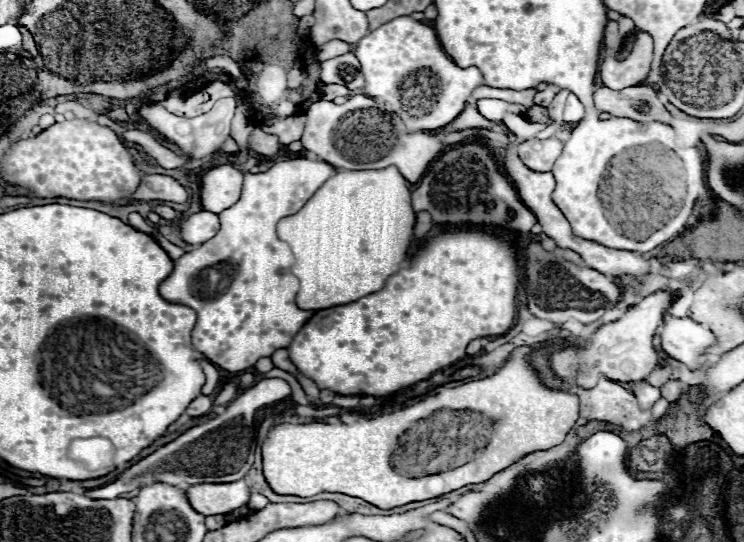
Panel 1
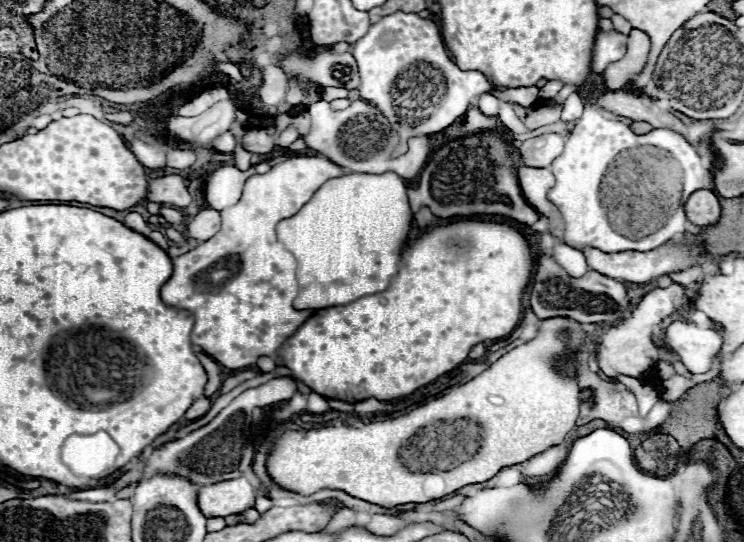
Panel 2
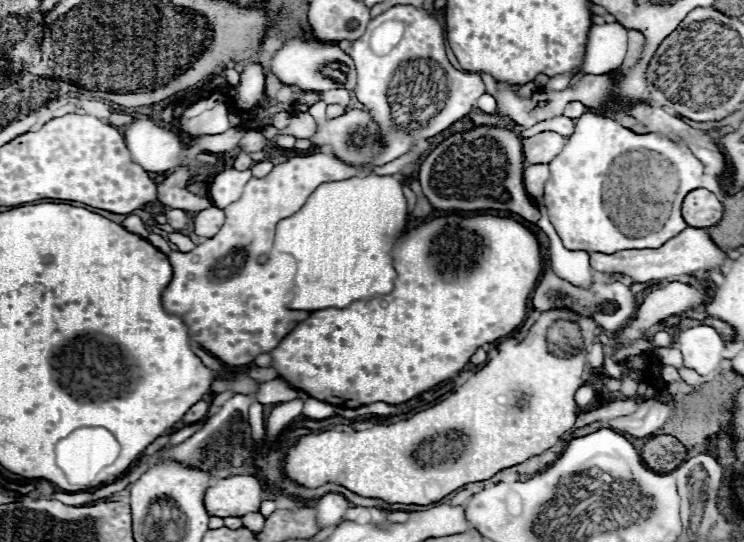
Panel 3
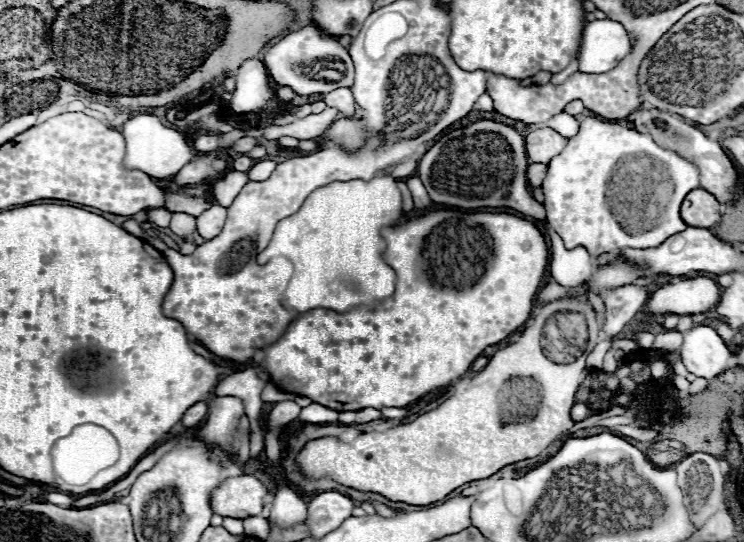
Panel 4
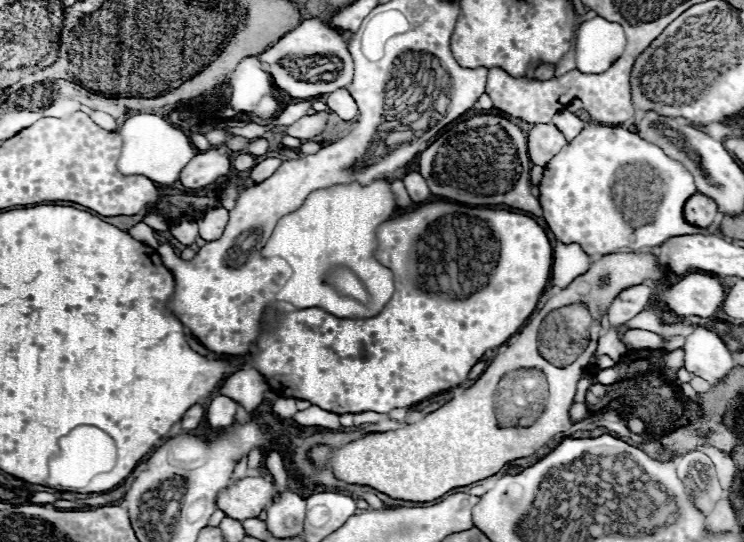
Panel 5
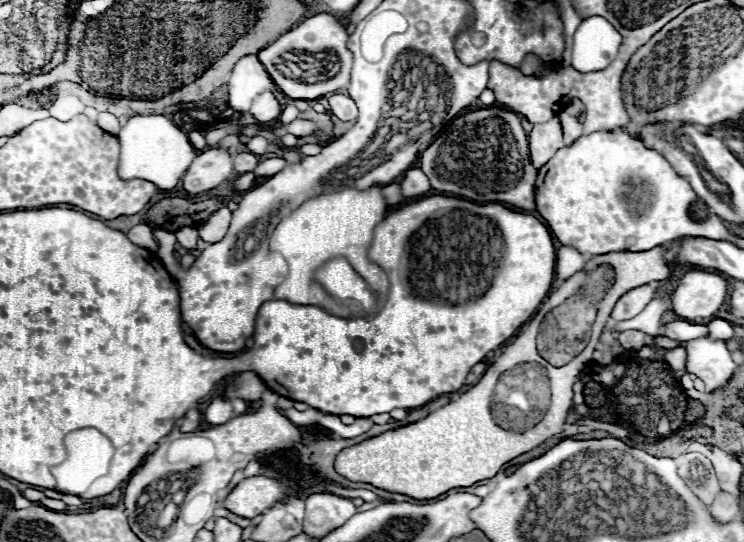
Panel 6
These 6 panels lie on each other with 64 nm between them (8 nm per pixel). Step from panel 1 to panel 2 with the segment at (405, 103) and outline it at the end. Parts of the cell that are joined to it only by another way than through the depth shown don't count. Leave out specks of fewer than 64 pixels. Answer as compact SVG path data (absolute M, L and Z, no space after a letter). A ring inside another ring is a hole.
M414 12L384 16L352 46L352 54L360 68L360 98L374 104L390 120L390 126L400 130L402 140L448 128L466 114L474 98L492 88L482 72L460 70L446 54L438 24ZM386 34L392 34L388 44L384 44Z

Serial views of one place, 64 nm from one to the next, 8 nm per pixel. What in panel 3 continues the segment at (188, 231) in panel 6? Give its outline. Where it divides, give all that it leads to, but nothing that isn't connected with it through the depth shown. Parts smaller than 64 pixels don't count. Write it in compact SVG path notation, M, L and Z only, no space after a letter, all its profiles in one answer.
M164 210L164 216L174 230L186 230L190 226L190 218L184 210Z

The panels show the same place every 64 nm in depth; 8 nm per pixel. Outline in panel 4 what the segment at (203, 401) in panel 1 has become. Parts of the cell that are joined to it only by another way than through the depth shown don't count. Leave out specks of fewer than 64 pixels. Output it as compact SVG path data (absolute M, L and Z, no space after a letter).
M198 402L192 408L188 408L188 412L182 418L182 424L186 428L192 428L192 426L196 426L206 416L206 412L208 412L208 404L206 402Z

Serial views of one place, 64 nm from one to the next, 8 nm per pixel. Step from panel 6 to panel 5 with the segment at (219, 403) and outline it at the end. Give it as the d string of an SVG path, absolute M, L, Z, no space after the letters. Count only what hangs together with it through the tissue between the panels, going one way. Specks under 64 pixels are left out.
M216 396L210 402L208 412L206 412L206 420L210 424L210 430L212 432L222 432L224 428L232 426L234 420L236 420L236 410L238 410L238 404L232 398Z

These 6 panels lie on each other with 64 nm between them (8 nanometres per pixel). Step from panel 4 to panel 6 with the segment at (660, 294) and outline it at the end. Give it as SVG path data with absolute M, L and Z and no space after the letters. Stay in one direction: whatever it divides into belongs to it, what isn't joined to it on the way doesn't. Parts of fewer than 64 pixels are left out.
M702 268L690 270L670 300L680 318L710 318L726 300L726 280L716 272L702 272Z

